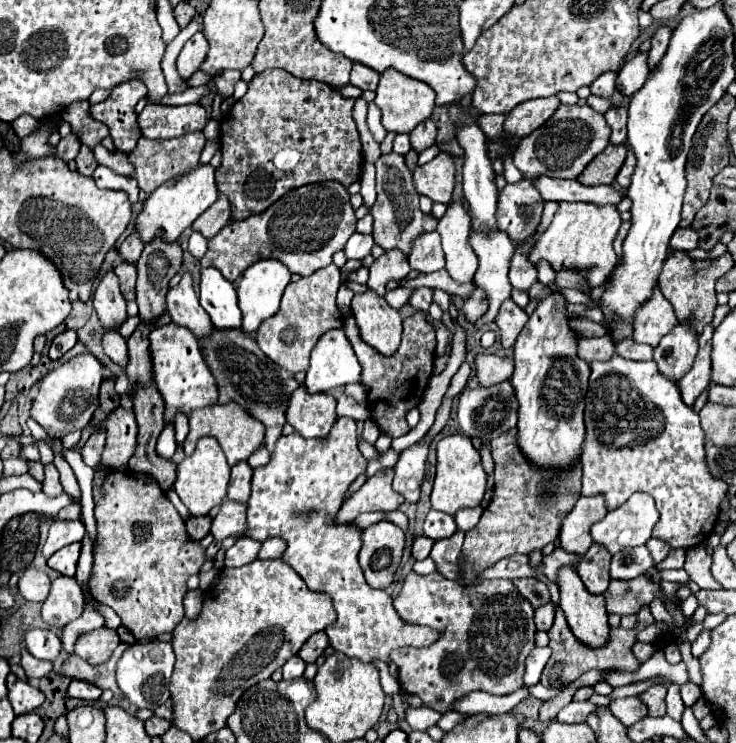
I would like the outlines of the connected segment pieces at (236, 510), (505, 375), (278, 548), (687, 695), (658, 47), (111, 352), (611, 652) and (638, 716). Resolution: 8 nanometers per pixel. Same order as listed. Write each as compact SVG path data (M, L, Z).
M224 500L220 506L218 516L212 520L212 530L210 534L214 536L214 540L222 542L228 536L244 536L246 530L246 504L236 502L236 500Z
M476 354L474 364L476 364L476 378L482 386L508 380L514 372L514 360L496 354Z
M268 538L268 540L262 542L262 548L260 548L258 558L260 558L260 560L268 560L268 558L282 558L284 548L286 548L286 542L284 542L282 538Z
M692 682L682 684L682 686L680 686L680 692L682 692L682 700L684 700L686 706L692 706L692 704L702 696L702 692L696 690L696 686L694 686Z
M660 26L654 36L652 36L652 48L650 48L650 58L648 58L648 64L650 64L650 70L654 70L654 66L658 64L658 60L664 56L666 48L668 48L668 40L670 40L670 34L672 30L668 26Z
M112 330L112 332L106 332L102 336L102 348L104 352L120 366L126 366L126 360L128 360L128 352L126 352L126 340L120 336L120 332Z
M642 606L636 614L636 626L626 630L622 626L610 628L610 636L606 640L604 646L600 648L590 648L586 644L582 644L570 630L564 612L558 608L556 610L556 620L552 624L552 628L548 630L550 636L550 646L552 646L552 658L548 660L544 672L542 672L542 684L548 688L556 688L556 686L564 686L574 682L576 678L580 678L584 672L588 670L616 670L616 672L636 672L640 668L640 662L636 660L636 656L632 654L632 646L636 644L636 636L640 630L644 630L646 626L654 624L654 616L650 612L650 606Z
M632 696L632 698L616 698L616 700L610 702L608 708L624 726L632 726L632 724L636 724L638 720L642 720L648 714L646 706L636 696Z

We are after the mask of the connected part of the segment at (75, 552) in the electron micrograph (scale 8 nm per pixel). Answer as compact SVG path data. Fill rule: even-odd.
M70 544L68 548L66 546L60 548L56 554L52 554L52 558L48 558L48 566L64 576L74 576L80 550L82 550L82 544Z

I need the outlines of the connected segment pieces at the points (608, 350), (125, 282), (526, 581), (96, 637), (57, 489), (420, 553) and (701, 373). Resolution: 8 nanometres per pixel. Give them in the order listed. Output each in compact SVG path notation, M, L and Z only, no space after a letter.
M602 336L602 338L582 338L580 346L578 346L578 356L584 358L586 362L594 362L594 360L608 360L612 358L614 352L614 340L610 336Z
M122 262L114 268L114 272L120 278L120 288L122 288L124 298L134 300L136 298L136 278L138 278L136 266L130 264L130 262Z
M516 578L516 580L512 580L512 582L514 582L514 586L518 588L518 592L520 592L534 608L538 608L538 606L550 602L550 594L548 594L548 588L546 588L544 582L536 580L536 578Z
M92 630L78 636L74 644L74 654L86 660L88 664L102 664L106 662L114 648L120 644L116 630Z
M46 464L44 470L46 470L46 478L44 478L44 494L52 496L52 498L58 496L58 494L62 494L60 474L58 474L56 466L54 466L54 464Z
M416 536L414 538L414 544L412 544L412 556L416 558L416 560L424 560L424 558L428 558L428 554L430 554L430 550L432 550L432 540L428 540L426 536Z
M708 324L704 332L700 334L700 350L696 354L696 360L692 368L686 372L686 376L678 382L680 394L686 404L694 404L694 400L700 396L700 392L710 384L710 372L712 372L712 362L710 362L710 340L712 340L714 328Z

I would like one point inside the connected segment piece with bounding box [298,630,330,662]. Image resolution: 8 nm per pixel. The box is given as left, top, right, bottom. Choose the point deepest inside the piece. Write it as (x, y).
(319, 642)

